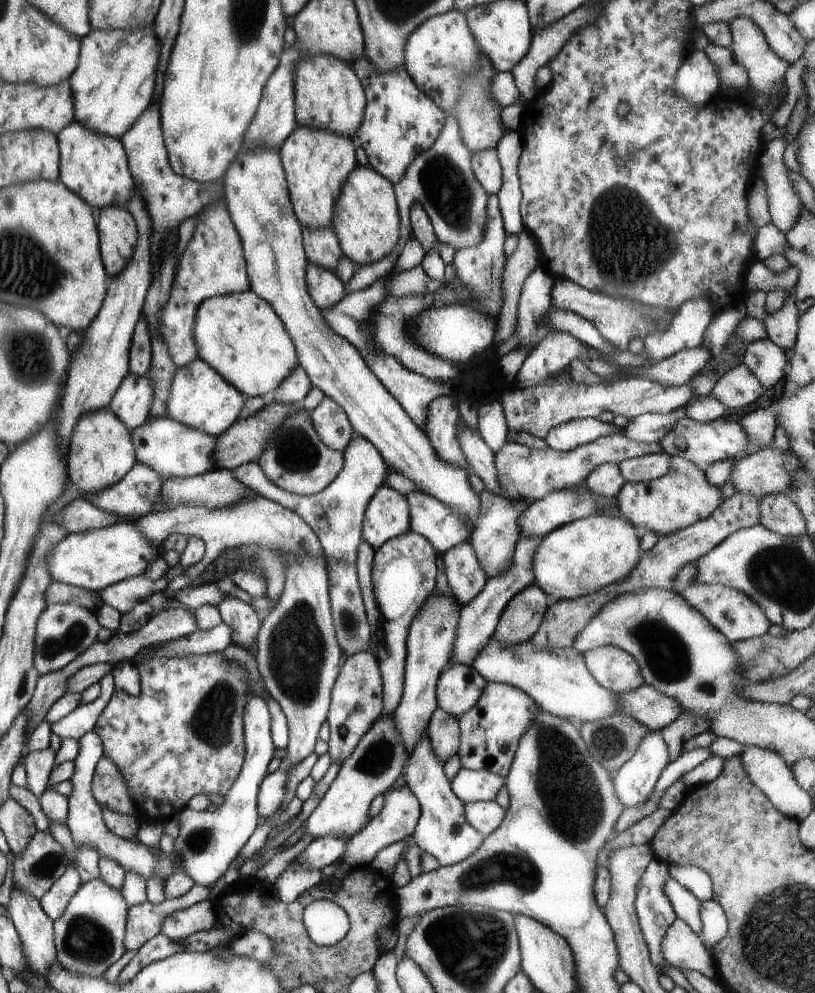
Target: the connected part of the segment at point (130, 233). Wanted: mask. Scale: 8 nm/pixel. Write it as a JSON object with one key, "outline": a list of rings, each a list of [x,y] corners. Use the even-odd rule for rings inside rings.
{"outline":[[[114,204],[96,213],[104,268],[110,278],[118,276],[132,260],[138,244],[136,220],[127,208]]]}

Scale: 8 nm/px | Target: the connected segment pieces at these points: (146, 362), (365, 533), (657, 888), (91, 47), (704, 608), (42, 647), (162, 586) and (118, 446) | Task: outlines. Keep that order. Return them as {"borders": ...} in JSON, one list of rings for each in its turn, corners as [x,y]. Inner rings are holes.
{"borders":[[[[141,316],[136,322],[133,332],[132,346],[129,352],[129,372],[136,376],[144,376],[152,364],[152,336],[146,317]]],[[[380,485],[364,512],[362,535],[364,541],[376,550],[392,537],[410,529],[410,506],[406,495]]],[[[653,860],[646,867],[646,872],[642,874],[642,882],[639,882],[640,888],[637,889],[635,898],[635,910],[640,928],[642,928],[644,940],[649,948],[651,962],[654,968],[657,968],[660,975],[664,975],[665,971],[674,968],[674,966],[670,966],[670,964],[664,960],[664,956],[662,956],[662,952],[660,952],[660,944],[662,944],[662,938],[664,938],[666,930],[668,930],[674,920],[677,919],[677,914],[674,908],[672,908],[670,899],[666,892],[664,892],[664,882],[668,882],[668,878],[671,878],[670,872],[668,872],[668,863]]],[[[152,25],[106,32],[92,29],[80,44],[79,63],[70,76],[74,120],[98,134],[122,138],[154,96],[156,68],[160,62],[162,44],[156,38]]],[[[694,584],[686,588],[682,588],[682,598],[695,608],[710,621],[730,642],[738,642],[739,640],[752,639],[768,633],[770,628],[770,620],[766,618],[766,612],[760,608],[760,604],[756,604],[750,596],[746,596],[744,592],[738,592],[734,588],[728,586],[720,586],[720,584]]],[[[74,602],[72,604],[54,603],[48,605],[48,608],[41,612],[37,624],[34,664],[37,666],[38,672],[43,675],[64,668],[66,664],[72,662],[97,640],[96,636],[98,636],[100,628],[96,613],[88,610],[86,606],[78,606]]],[[[133,576],[122,582],[107,586],[98,592],[103,604],[116,608],[121,614],[130,612],[138,602],[146,602],[150,596],[166,589],[167,581],[160,577],[152,580],[143,576]]],[[[109,408],[86,412],[80,416],[72,430],[68,450],[70,482],[82,497],[84,494],[96,494],[120,482],[137,463],[130,430]]]]}

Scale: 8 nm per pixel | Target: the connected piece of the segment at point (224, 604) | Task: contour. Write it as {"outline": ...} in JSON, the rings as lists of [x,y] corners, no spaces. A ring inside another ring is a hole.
{"outline":[[[224,596],[217,607],[223,623],[232,628],[232,644],[249,651],[254,646],[262,617],[250,603],[234,596]]]}

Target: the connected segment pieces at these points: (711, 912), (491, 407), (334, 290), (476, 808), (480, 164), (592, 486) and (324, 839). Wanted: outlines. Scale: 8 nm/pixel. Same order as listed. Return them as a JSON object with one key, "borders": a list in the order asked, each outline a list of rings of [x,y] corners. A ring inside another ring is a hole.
{"borders":[[[[714,899],[706,900],[700,904],[700,918],[702,919],[702,934],[700,938],[704,948],[710,951],[728,930],[728,917],[725,910]]],[[[500,396],[489,403],[478,405],[477,430],[482,440],[491,447],[493,453],[502,448],[507,441],[507,424],[505,418],[506,407],[502,404]]],[[[310,261],[306,266],[306,288],[312,300],[322,310],[336,306],[346,296],[344,282],[336,276],[335,272],[322,268],[322,266],[316,266]]],[[[494,801],[464,803],[468,822],[486,837],[504,822],[506,809]]],[[[486,148],[480,152],[471,152],[471,167],[480,186],[486,194],[492,195],[502,188],[502,164],[498,160],[496,148]]],[[[604,463],[590,472],[583,485],[598,496],[615,499],[625,481],[618,465]]],[[[324,834],[320,838],[314,838],[296,860],[300,860],[302,870],[322,870],[344,854],[348,840],[350,836],[338,838],[336,834]]]]}

